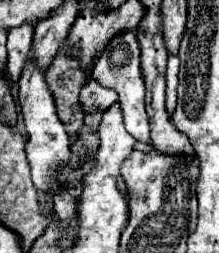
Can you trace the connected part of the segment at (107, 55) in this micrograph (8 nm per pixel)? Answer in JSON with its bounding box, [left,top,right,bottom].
[92,30,150,144]

